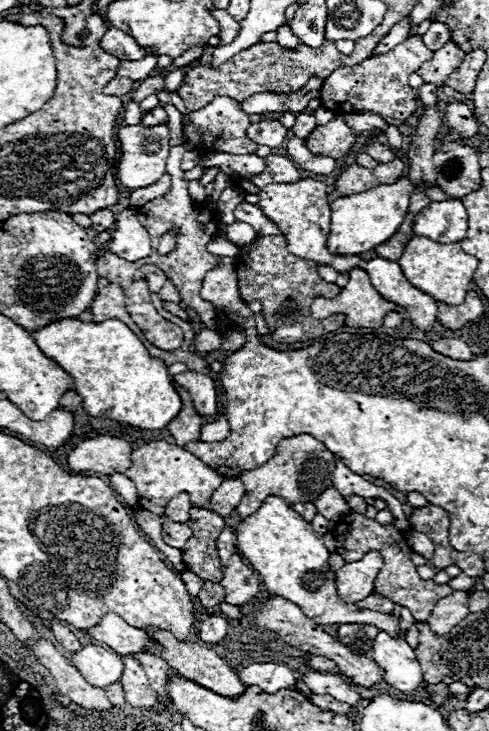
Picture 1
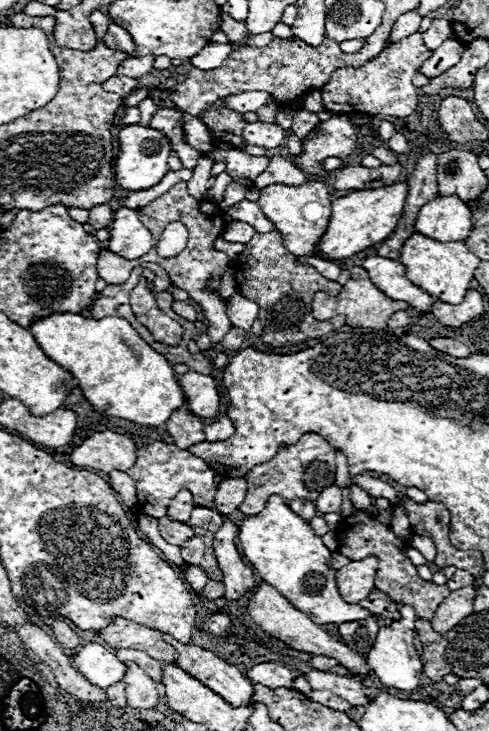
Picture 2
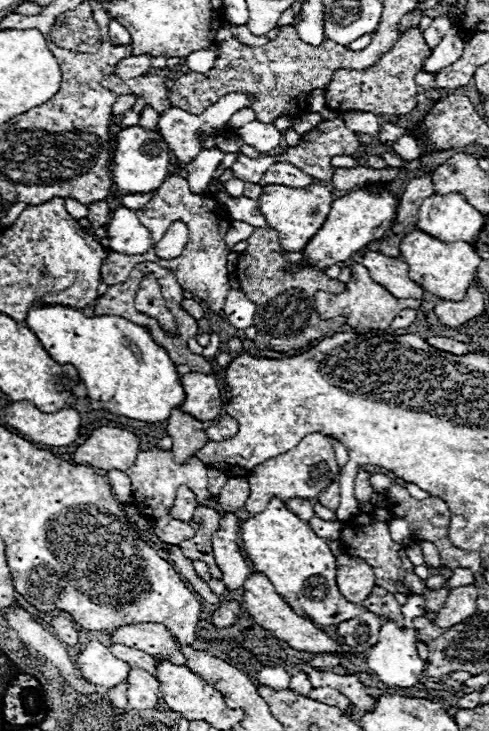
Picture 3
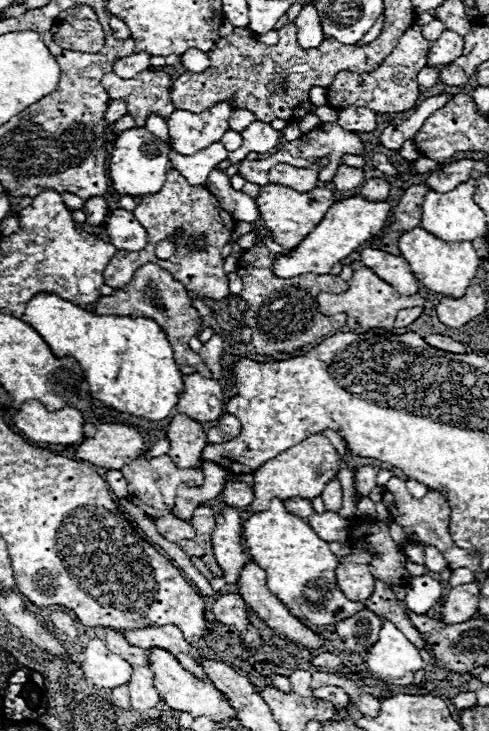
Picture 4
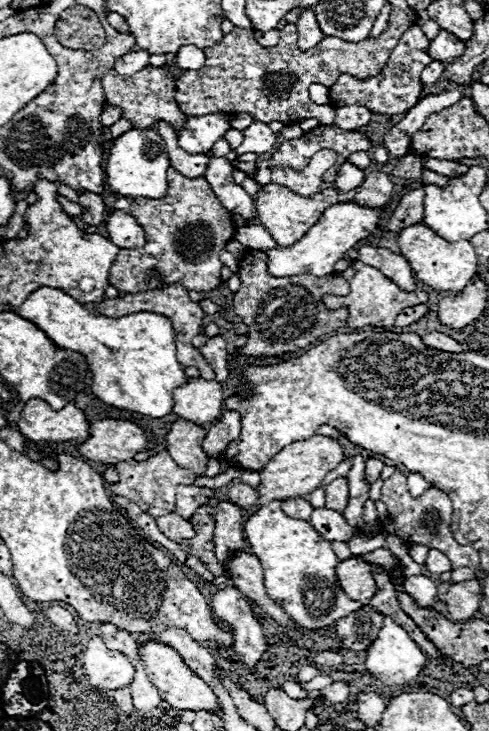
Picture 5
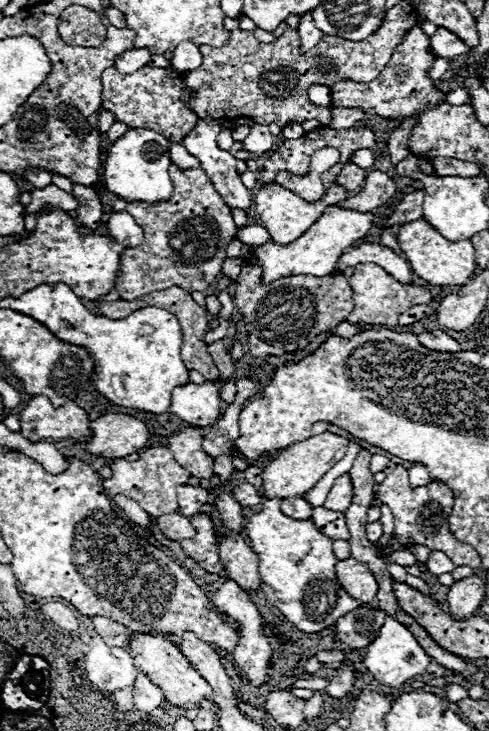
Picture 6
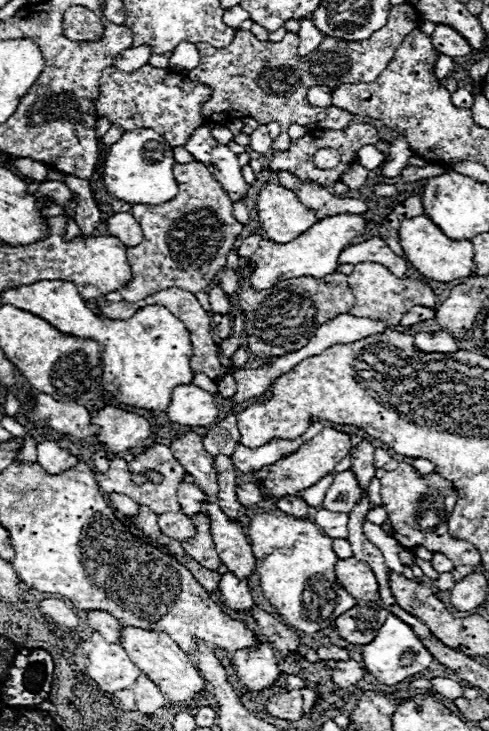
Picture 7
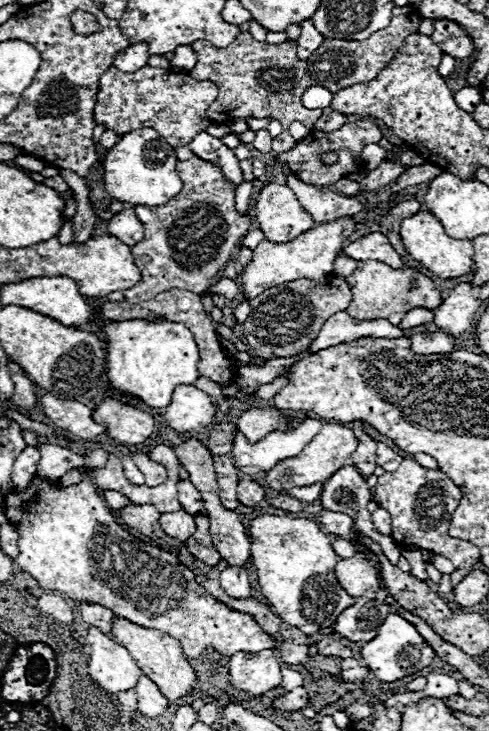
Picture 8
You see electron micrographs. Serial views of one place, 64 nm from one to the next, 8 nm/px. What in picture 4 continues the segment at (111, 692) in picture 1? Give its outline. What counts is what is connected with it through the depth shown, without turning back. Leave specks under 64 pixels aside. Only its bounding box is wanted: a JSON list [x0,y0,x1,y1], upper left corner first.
[112,686,130,708]

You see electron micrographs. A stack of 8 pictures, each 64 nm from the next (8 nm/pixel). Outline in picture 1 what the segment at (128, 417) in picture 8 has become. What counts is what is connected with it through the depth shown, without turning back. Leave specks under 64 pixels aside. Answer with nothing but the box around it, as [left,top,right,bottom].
[68,436,132,474]

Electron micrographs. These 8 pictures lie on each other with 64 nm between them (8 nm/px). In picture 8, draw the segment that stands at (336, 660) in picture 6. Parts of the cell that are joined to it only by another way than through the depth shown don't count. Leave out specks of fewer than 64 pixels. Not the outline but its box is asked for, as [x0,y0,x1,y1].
[318,638,354,658]

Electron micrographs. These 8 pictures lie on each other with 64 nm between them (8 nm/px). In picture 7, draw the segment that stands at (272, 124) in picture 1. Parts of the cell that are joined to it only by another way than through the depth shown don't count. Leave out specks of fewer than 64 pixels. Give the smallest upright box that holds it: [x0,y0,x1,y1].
[250,126,272,152]

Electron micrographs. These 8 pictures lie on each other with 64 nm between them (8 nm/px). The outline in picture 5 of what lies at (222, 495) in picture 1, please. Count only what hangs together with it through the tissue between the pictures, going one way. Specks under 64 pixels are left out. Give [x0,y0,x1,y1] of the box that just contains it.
[226,482,258,508]

